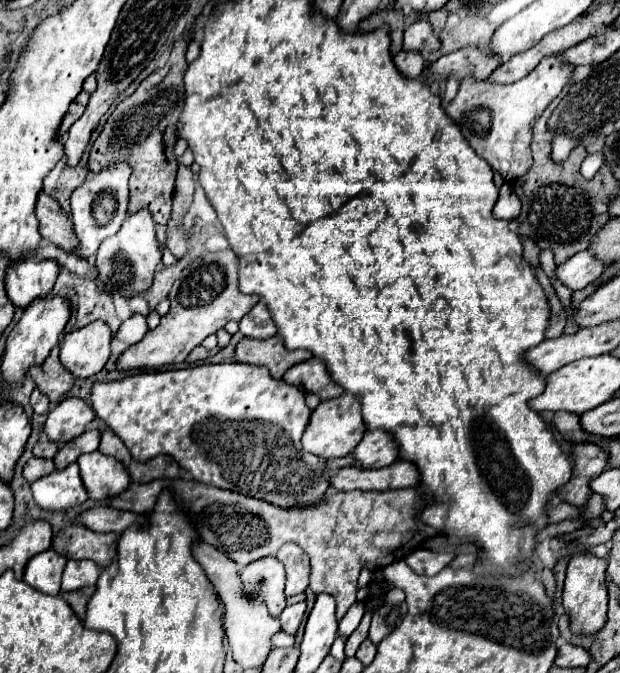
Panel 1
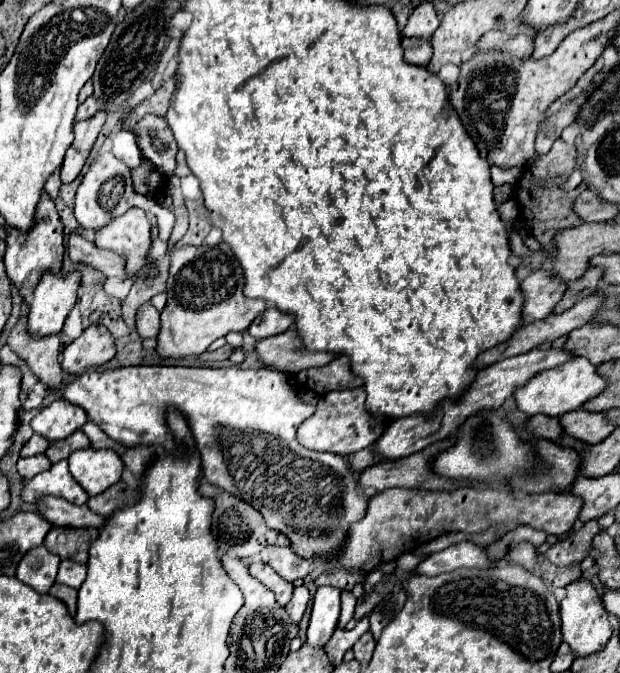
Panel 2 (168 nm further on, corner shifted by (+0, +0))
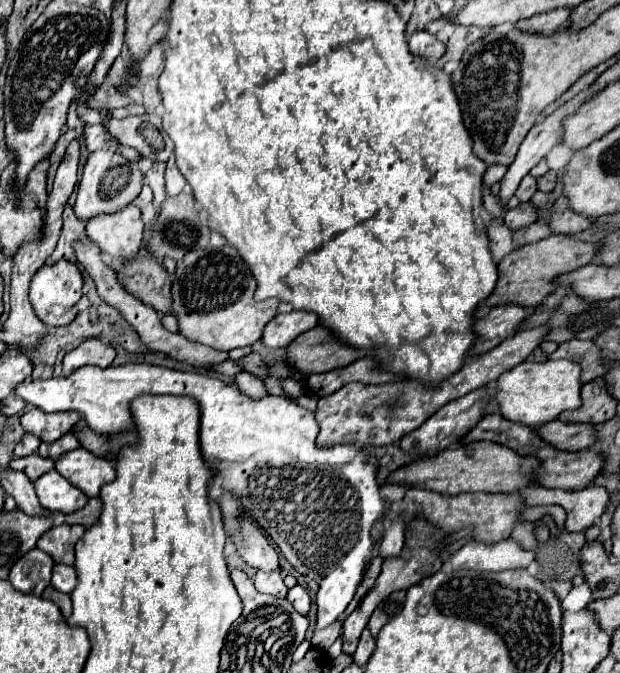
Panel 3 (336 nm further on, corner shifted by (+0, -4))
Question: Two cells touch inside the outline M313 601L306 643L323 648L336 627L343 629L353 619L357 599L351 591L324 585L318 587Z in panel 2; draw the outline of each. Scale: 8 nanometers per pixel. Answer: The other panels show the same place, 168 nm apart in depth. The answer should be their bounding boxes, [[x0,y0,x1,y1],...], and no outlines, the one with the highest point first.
[[306,586,341,648],[338,591,357,628]]

